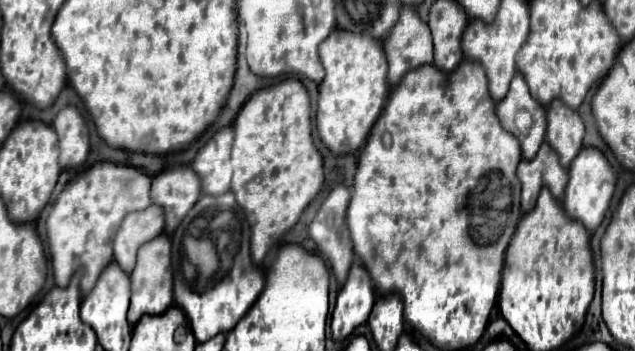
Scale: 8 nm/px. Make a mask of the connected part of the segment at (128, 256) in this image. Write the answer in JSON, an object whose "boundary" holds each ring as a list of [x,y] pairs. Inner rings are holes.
{"boundary":[[[150,205],[148,209],[138,213],[128,213],[122,219],[114,237],[114,261],[126,275],[130,275],[134,269],[138,249],[154,237],[162,235],[162,231],[164,217],[158,205]]]}

